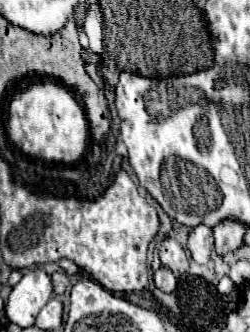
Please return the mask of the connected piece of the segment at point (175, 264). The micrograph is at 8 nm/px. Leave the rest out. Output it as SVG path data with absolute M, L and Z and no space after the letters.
M165 237L165 241L161 243L159 259L167 269L173 271L175 277L181 277L189 269L187 253L185 253L185 249L179 245L179 241L175 237Z

